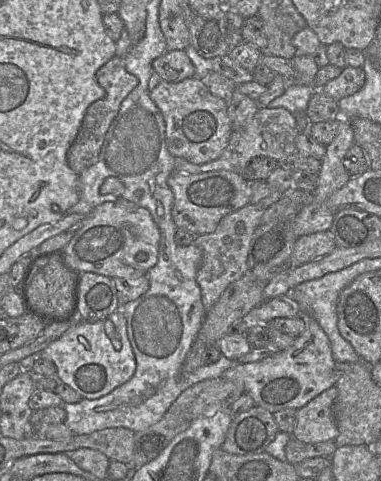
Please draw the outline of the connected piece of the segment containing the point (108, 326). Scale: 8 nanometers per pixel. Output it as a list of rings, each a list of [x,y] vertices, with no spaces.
[[[113,312],[100,321],[78,321],[37,355],[54,362],[58,379],[82,398],[98,399],[127,382],[135,373],[136,359],[123,313]]]

